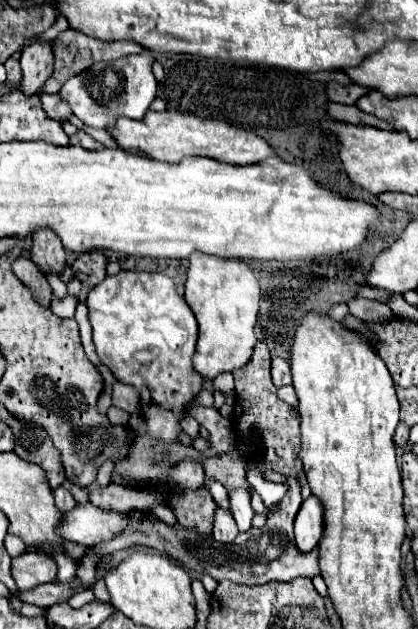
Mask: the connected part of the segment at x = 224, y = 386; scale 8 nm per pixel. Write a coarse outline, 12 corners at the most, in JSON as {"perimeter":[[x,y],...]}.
{"perimeter":[[223,372],[213,382],[233,404],[233,374]]}

